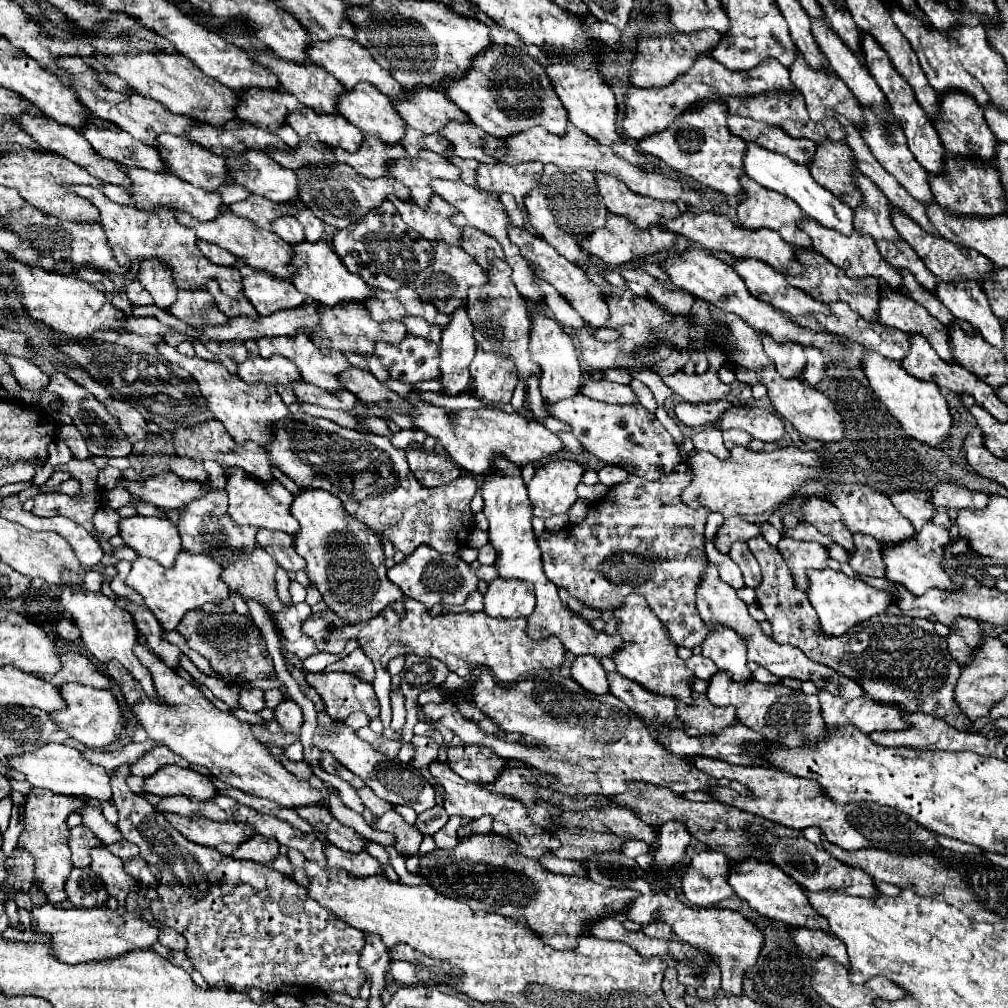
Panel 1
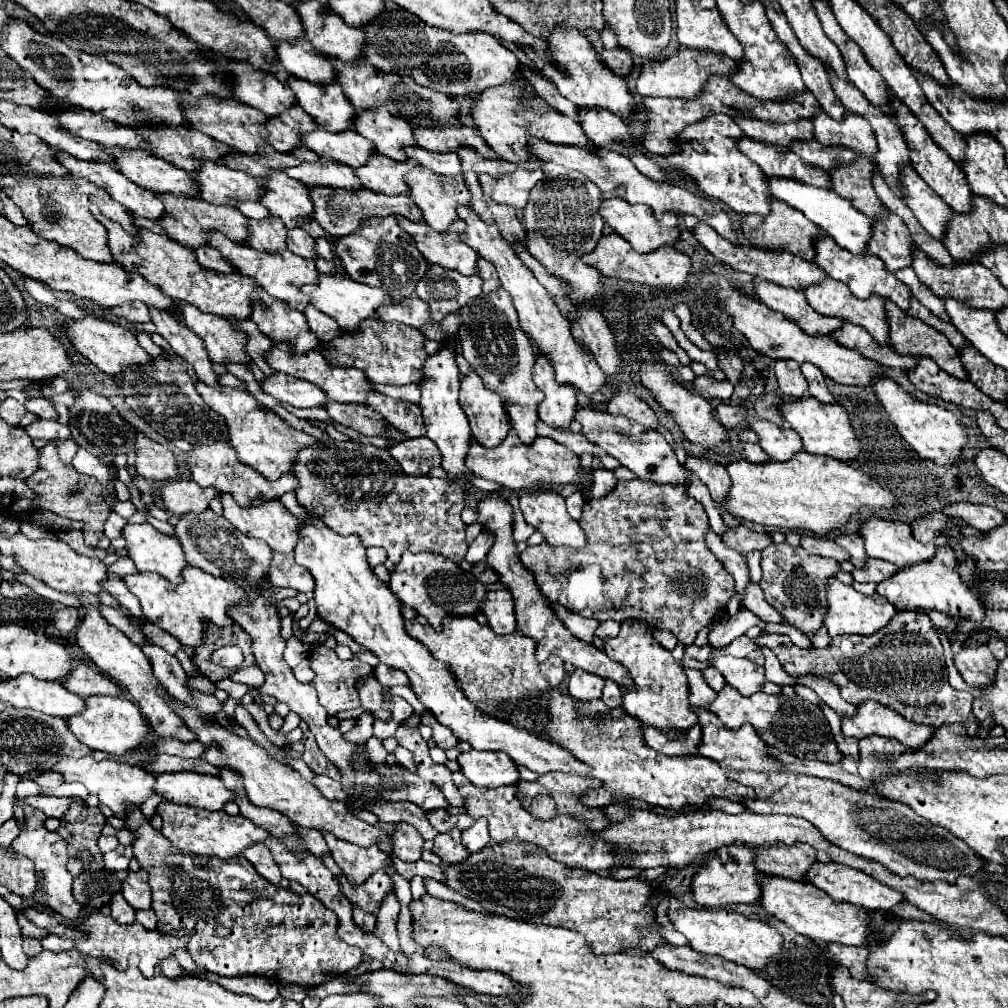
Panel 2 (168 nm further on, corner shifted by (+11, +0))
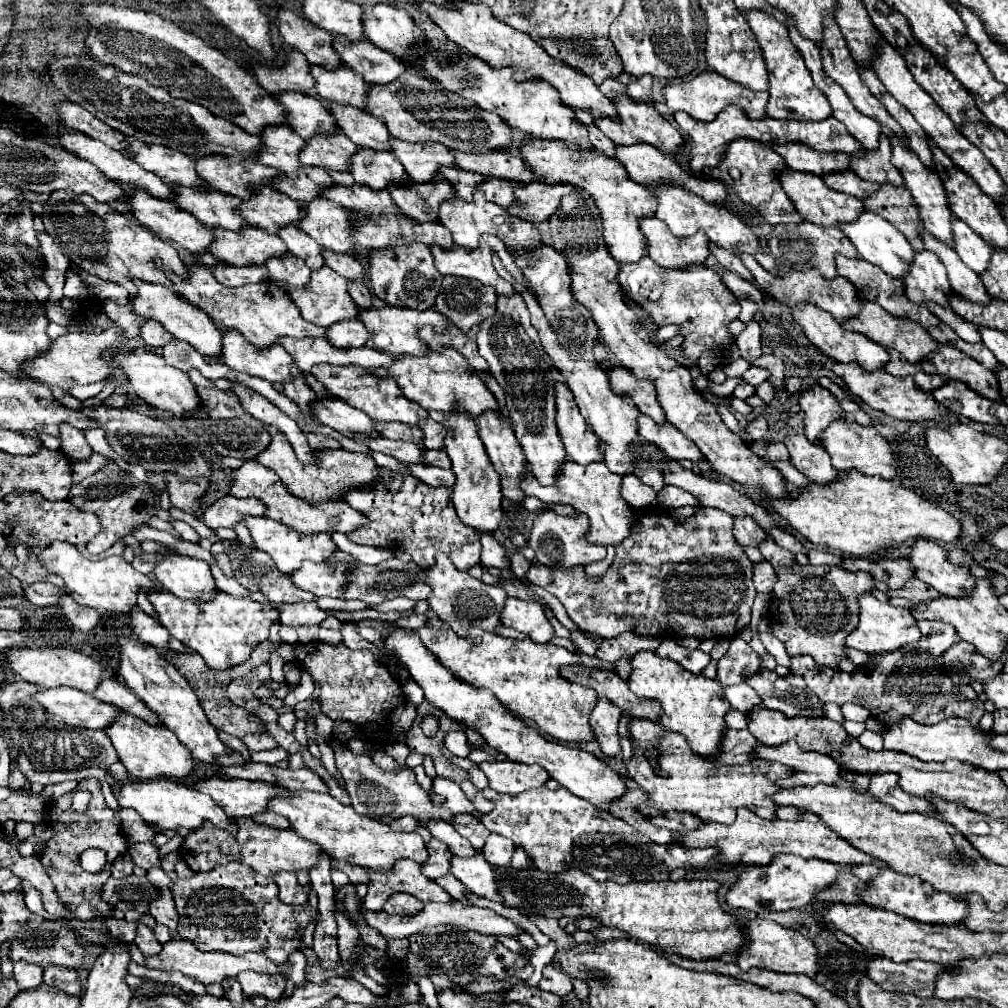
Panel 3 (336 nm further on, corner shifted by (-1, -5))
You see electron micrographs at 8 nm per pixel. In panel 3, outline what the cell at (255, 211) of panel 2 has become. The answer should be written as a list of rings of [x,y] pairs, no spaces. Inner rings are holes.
[[[282,225],[278,227],[278,237],[286,243],[286,247],[302,257],[310,269],[318,269],[324,265],[322,261],[322,247],[306,233],[302,233],[296,225]]]

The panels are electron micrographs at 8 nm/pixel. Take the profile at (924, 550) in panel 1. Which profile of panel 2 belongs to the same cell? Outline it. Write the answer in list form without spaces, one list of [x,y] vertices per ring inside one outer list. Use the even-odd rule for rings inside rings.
[[[938,548],[936,558],[898,570],[892,578],[880,582],[876,592],[900,610],[938,610],[954,620],[970,618],[974,622],[982,622],[986,616],[982,600],[962,582],[958,574],[958,558],[952,548]]]

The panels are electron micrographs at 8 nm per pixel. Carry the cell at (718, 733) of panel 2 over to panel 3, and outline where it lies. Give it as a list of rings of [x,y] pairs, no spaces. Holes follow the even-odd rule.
[[[788,741],[784,745],[768,747],[760,743],[754,749],[756,759],[764,761],[778,761],[782,765],[792,768],[793,774],[782,782],[782,788],[790,788],[801,785],[814,786],[818,783],[838,783],[838,773],[842,767],[836,765],[834,759],[828,755],[820,755],[814,751],[802,751],[794,741]]]

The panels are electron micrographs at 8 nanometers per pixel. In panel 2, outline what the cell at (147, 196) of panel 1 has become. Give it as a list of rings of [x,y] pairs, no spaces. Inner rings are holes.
[[[162,194],[160,196],[164,206],[166,206],[166,218],[160,218],[158,224],[170,234],[170,238],[174,238],[176,242],[198,250],[198,246],[206,246],[208,244],[208,232],[218,230],[222,232],[226,238],[230,238],[236,244],[248,244],[246,238],[250,236],[248,232],[248,218],[238,210],[238,208],[230,208],[230,206],[214,206],[208,202],[202,202],[202,198],[176,198],[172,194]]]

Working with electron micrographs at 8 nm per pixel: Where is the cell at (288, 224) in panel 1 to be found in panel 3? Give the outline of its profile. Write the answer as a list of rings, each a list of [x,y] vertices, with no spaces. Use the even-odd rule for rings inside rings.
[[[324,249],[322,251],[322,257],[324,257],[324,263],[334,269],[338,275],[350,279],[350,281],[356,281],[356,279],[366,279],[366,271],[364,267],[348,253],[334,253],[330,249]]]

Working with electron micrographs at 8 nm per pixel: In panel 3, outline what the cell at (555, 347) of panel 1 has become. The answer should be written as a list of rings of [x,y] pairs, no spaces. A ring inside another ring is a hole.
[[[556,383],[556,427],[570,461],[582,465],[602,461],[598,451],[598,437],[580,415],[566,383]]]

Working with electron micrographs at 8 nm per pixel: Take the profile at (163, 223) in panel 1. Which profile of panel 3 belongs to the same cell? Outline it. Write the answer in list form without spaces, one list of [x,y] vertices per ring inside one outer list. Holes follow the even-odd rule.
[[[188,265],[188,277],[174,279],[176,293],[190,301],[192,305],[200,307],[208,313],[208,317],[214,321],[220,329],[236,329],[240,331],[252,345],[256,347],[270,347],[278,341],[278,337],[324,337],[326,329],[316,327],[312,323],[306,323],[298,311],[298,307],[292,303],[292,299],[272,281],[266,283],[254,283],[254,285],[242,285],[242,287],[224,287],[220,285],[212,271],[206,265]]]

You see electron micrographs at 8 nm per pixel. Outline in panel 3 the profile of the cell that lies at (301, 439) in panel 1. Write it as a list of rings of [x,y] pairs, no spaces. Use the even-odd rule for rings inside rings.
[[[406,475],[402,485],[398,489],[388,489],[384,481],[378,479],[376,487],[366,491],[366,487],[350,489],[342,495],[342,499],[356,511],[360,511],[368,523],[358,527],[358,531],[346,533],[346,537],[352,543],[360,545],[372,545],[380,549],[400,549],[412,557],[418,567],[428,567],[434,563],[436,551],[444,551],[456,569],[468,571],[472,565],[480,563],[480,539],[478,533],[474,533],[474,527],[464,525],[452,503],[450,503],[452,491],[446,487],[428,487],[426,483],[418,481],[412,475]]]

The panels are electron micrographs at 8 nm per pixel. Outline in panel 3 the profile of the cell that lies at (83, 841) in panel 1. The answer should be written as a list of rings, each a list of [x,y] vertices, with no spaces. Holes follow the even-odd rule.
[[[84,779],[78,783],[76,791],[78,789],[86,789],[92,795],[90,805],[84,813],[78,813],[72,809],[72,793],[66,793],[64,797],[48,803],[48,807],[52,809],[50,825],[54,829],[54,837],[46,843],[46,853],[42,857],[42,865],[44,865],[46,873],[50,875],[58,897],[70,909],[70,917],[78,919],[78,921],[88,921],[88,919],[94,919],[96,915],[106,915],[110,911],[110,905],[100,899],[100,889],[110,877],[110,863],[114,863],[114,859],[128,849],[128,841],[126,841],[126,837],[122,837],[122,831],[120,831],[120,815],[114,813],[104,803],[104,797],[100,793],[100,783],[96,779]],[[90,847],[98,847],[98,849],[106,851],[106,855],[108,855],[106,869],[102,869],[100,873],[86,873],[86,871],[82,871],[82,867],[78,863],[78,857]]]

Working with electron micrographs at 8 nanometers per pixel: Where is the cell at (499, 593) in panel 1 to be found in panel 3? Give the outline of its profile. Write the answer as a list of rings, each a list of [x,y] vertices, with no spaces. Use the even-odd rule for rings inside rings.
[[[508,597],[500,621],[506,627],[530,635],[530,639],[536,643],[548,643],[554,637],[554,629],[548,617],[544,615],[542,605],[536,601],[522,601],[516,597]]]

